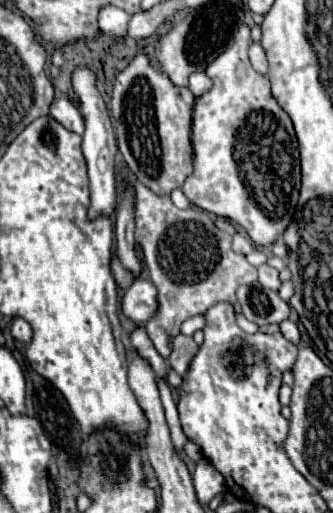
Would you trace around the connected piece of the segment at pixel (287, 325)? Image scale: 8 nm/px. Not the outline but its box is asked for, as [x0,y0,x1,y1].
[280,319,300,345]

